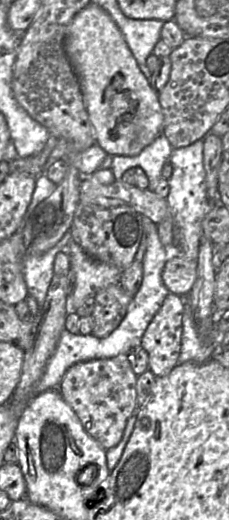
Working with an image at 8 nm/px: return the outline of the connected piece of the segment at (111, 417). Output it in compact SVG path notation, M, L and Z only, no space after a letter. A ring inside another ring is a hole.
M127 356L93 359L72 365L58 391L79 418L83 429L108 450L120 442L127 420L137 410L136 381Z

